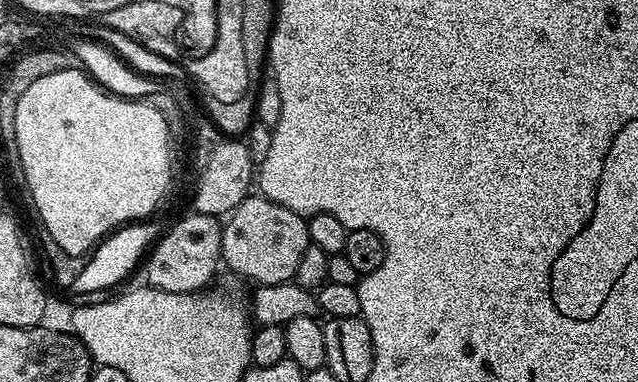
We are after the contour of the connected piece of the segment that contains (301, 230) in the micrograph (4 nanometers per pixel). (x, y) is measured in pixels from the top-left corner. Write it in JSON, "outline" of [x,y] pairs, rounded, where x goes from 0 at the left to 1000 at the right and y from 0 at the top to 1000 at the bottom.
{"outline":[[[404,505],[379,521],[350,584],[348,686],[378,728],[395,730],[395,743],[408,751],[458,738],[466,694],[472,694],[472,673],[478,673],[478,652],[486,644],[481,573]]]}

